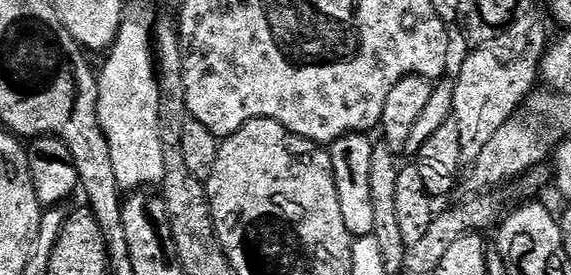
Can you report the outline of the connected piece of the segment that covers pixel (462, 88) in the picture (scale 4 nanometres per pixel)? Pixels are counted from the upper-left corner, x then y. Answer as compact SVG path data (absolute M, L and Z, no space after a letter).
M525 17L516 19L512 27L515 37L526 40L519 56L505 64L499 62L493 53L479 50L464 60L457 78L454 79L452 119L458 124L462 160L466 165L477 160L482 147L507 120L516 115L538 83L543 55L549 47L547 28L541 21Z

